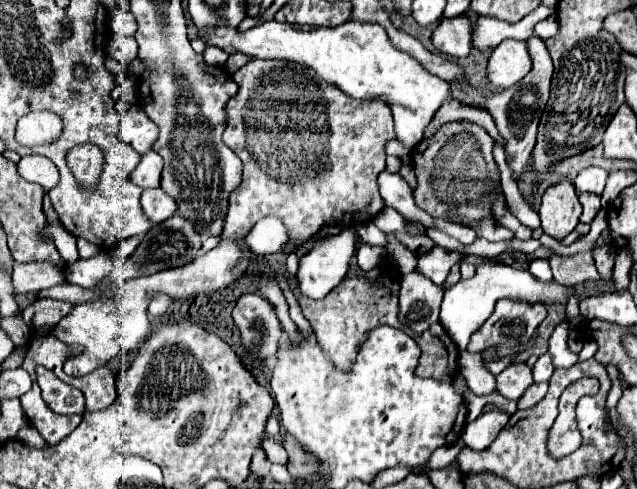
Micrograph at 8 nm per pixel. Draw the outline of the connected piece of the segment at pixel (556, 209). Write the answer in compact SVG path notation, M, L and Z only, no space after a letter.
M564 177L558 183L550 185L544 191L538 213L540 213L542 229L548 235L562 239L568 233L572 233L582 213L582 205L578 201L578 191L574 183L568 177Z

